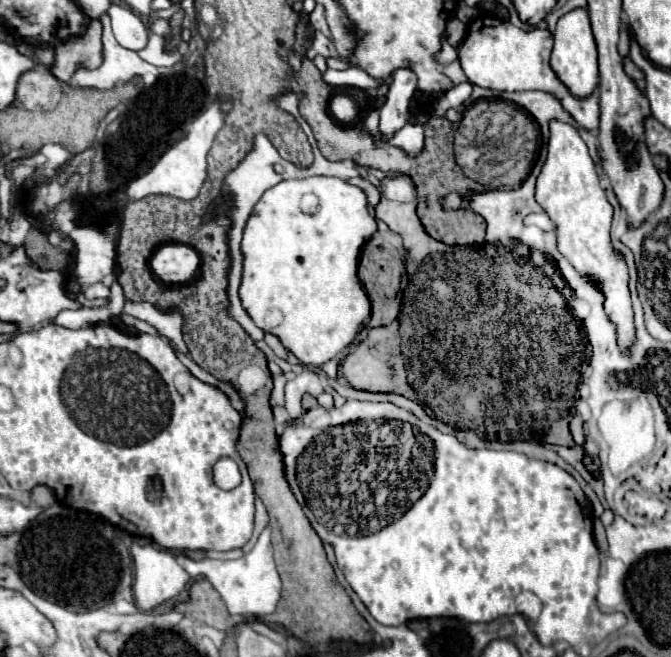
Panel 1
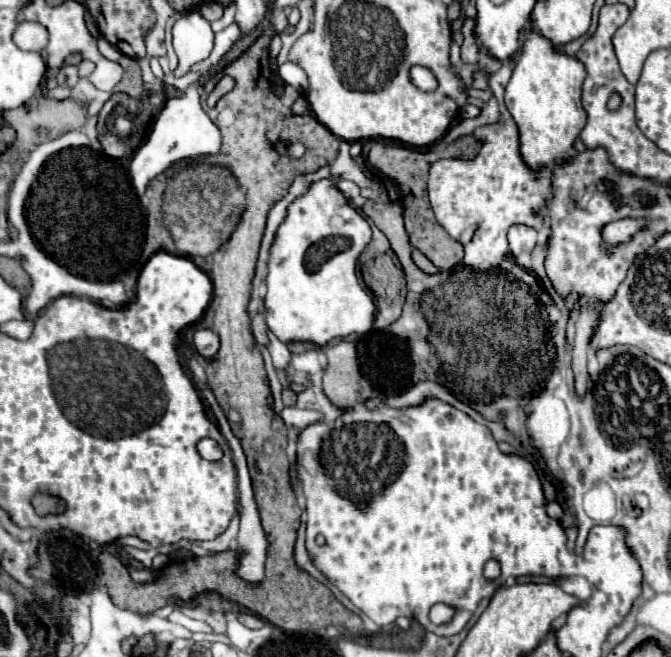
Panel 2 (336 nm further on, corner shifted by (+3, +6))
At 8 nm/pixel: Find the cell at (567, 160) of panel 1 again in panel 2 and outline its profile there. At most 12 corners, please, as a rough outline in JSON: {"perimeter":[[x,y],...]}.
{"perimeter":[[536,29],[506,107],[530,165],[566,161],[586,125],[584,65]]}

